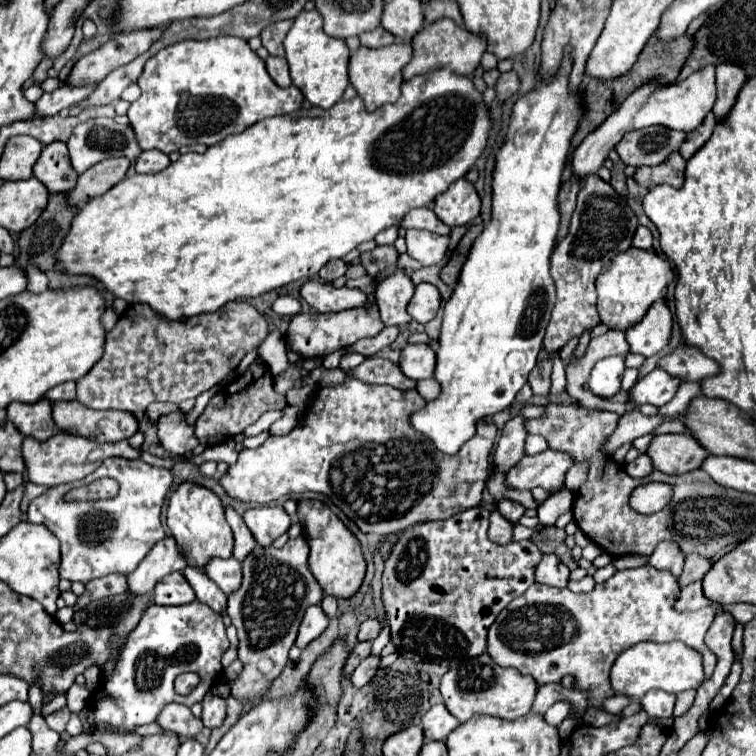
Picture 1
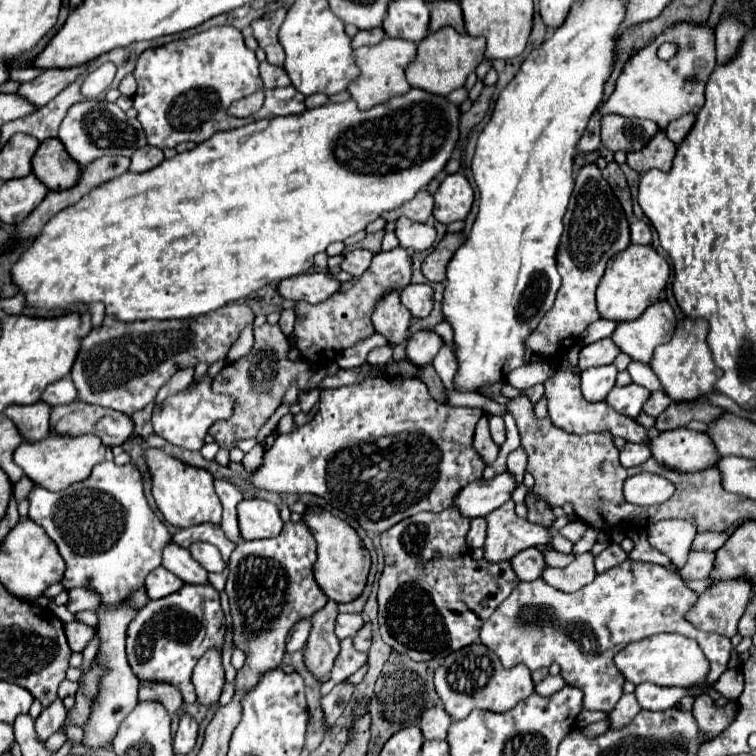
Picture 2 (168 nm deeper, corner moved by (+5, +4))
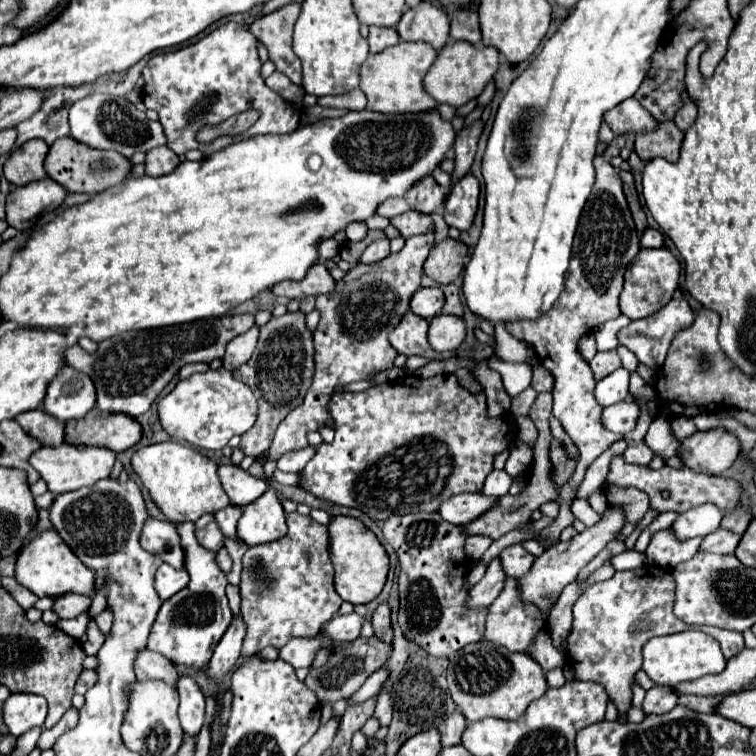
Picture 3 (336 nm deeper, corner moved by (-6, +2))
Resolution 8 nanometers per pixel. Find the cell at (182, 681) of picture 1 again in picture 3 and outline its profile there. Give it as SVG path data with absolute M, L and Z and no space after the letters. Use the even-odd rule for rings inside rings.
M233 615L231 627L227 627L227 635L221 637L221 641L215 647L215 653L211 657L209 673L217 679L221 679L227 671L233 671L237 665L237 659L241 655L241 643L245 637L247 625L241 615Z

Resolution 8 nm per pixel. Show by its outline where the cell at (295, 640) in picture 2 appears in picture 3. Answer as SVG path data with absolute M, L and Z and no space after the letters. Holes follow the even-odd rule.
M317 637L311 639L291 639L279 653L279 657L293 665L295 669L299 667L311 667L311 661L315 659L315 653L319 651L321 641Z

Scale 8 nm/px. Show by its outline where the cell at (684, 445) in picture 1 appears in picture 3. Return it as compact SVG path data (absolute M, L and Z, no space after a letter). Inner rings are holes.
M723 427L709 431L697 431L681 443L681 461L699 473L719 475L727 471L739 457L741 445L735 435L727 433Z

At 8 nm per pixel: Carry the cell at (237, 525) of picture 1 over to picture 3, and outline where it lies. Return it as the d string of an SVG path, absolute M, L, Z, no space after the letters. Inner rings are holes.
M221 465L219 479L221 479L221 485L223 485L225 493L229 495L231 503L239 505L239 507L255 501L267 489L267 481L249 475L247 471L243 471L237 465Z

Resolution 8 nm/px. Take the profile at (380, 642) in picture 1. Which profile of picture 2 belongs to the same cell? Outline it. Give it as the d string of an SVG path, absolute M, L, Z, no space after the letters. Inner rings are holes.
M351 637L343 639L340 646L331 677L322 685L322 695L326 695L336 683L345 680L367 662L368 654L356 651L353 648Z

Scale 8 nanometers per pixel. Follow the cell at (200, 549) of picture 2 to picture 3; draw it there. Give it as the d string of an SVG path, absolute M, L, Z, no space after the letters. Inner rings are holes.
M201 515L197 521L195 521L195 533L197 533L197 539L203 547L211 549L211 551L219 551L223 547L223 533L219 531L219 525L215 523L215 515Z

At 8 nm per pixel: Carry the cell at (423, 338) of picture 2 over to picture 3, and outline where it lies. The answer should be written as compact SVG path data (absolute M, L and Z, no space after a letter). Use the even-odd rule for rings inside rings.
M439 313L429 323L429 343L435 351L457 351L465 339L465 321L457 315Z

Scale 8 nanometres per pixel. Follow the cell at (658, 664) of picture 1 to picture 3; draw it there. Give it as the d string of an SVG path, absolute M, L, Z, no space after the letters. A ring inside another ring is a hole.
M683 631L667 637L653 637L643 647L643 669L657 685L677 685L681 681L693 681L703 675L721 673L725 669L725 657L715 639L711 639L703 631Z

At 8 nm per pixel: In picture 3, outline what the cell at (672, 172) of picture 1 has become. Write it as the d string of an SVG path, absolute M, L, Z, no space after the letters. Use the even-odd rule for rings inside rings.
M673 121L659 123L657 129L651 133L635 135L635 151L643 161L651 161L655 157L677 161L681 143L683 143L683 133L677 129Z

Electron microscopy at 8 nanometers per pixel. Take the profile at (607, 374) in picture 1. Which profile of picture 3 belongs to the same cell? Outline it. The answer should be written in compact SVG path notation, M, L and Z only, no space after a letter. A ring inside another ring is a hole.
M623 367L613 371L611 375L603 377L595 387L595 399L603 407L619 403L619 401L627 399L627 395L629 395L629 371Z

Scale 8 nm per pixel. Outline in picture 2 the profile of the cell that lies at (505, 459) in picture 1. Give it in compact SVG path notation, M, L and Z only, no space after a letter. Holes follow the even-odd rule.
M490 417L490 433L496 445L502 445L506 441L506 429L502 417Z

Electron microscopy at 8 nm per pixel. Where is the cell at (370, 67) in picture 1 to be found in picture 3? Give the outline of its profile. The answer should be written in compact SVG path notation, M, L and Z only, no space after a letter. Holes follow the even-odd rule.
M399 41L381 53L369 55L361 67L359 89L367 95L367 111L377 113L419 113L437 109L437 101L423 89L423 77L435 63L437 51L429 43Z

